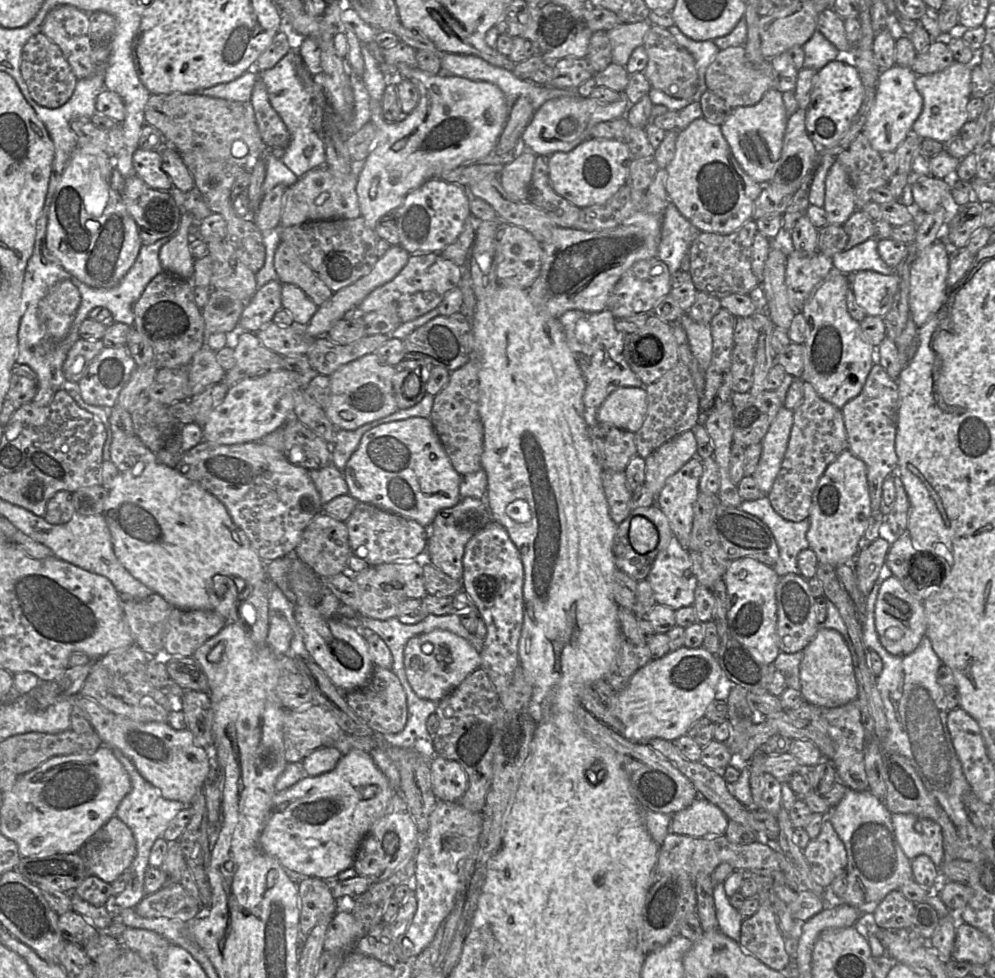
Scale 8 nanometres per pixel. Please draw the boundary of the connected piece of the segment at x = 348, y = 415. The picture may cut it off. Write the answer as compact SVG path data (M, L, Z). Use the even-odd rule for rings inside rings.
M375 353L366 354L333 372L330 400L325 414L337 429L356 430L364 424L384 418L398 410L392 378L394 366L383 363Z

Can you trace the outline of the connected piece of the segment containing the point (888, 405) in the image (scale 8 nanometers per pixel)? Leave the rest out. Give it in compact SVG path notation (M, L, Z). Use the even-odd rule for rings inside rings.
M873 364L861 392L849 400L841 409L848 450L867 466L867 482L871 501L871 512L882 512L882 486L884 480L898 471L895 451L899 409L897 381L889 377L880 364Z

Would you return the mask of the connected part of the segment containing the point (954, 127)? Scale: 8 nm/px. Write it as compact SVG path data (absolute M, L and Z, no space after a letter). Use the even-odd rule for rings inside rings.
M959 62L940 72L917 75L915 86L923 98L923 110L912 127L912 132L923 139L948 144L968 122L967 106L971 99L971 67Z

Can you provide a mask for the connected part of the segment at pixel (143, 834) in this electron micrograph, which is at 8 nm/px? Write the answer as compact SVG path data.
M118 748L111 749L114 756L120 761L129 774L132 785L130 792L121 800L115 813L115 816L130 828L136 841L136 855L128 868L130 871L130 879L125 889L115 896L114 899L114 904L119 909L126 909L134 908L146 896L144 890L144 875L146 869L149 867L149 855L153 844L159 837L162 837L168 824L178 812L190 807L190 805L165 799L159 789L141 776L130 758Z

